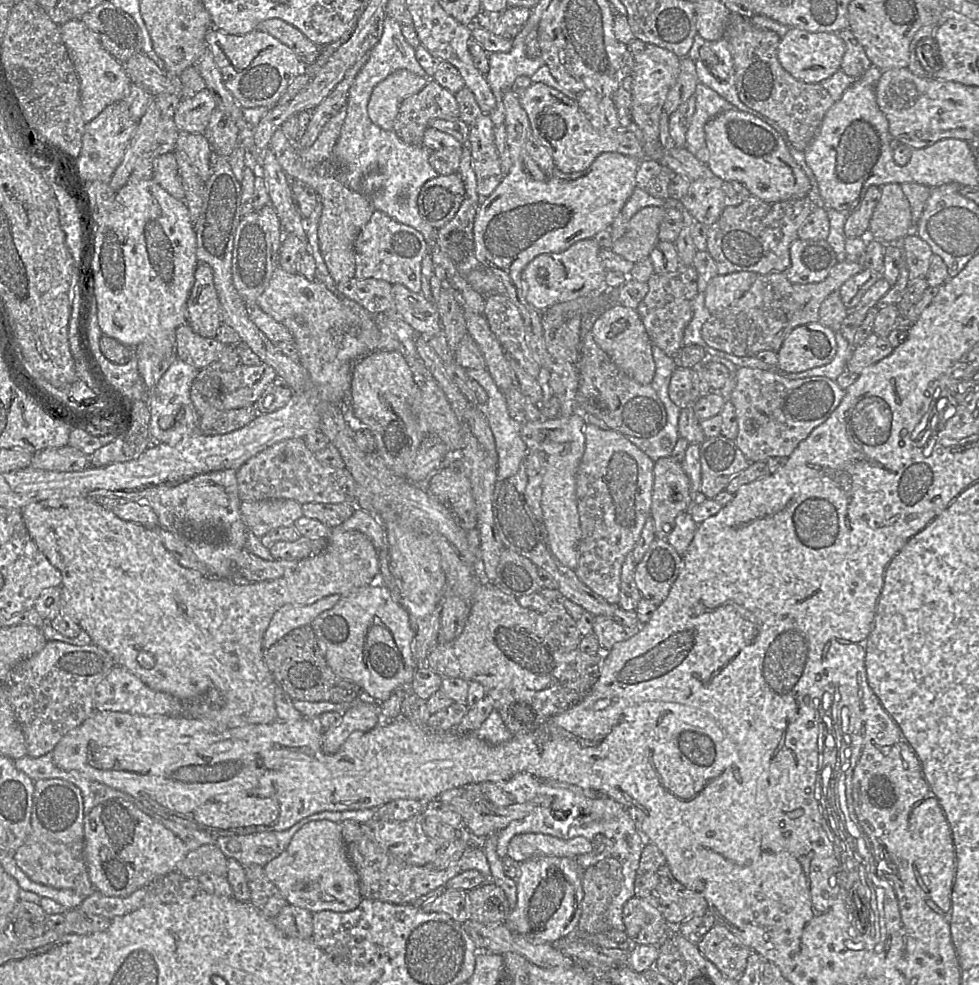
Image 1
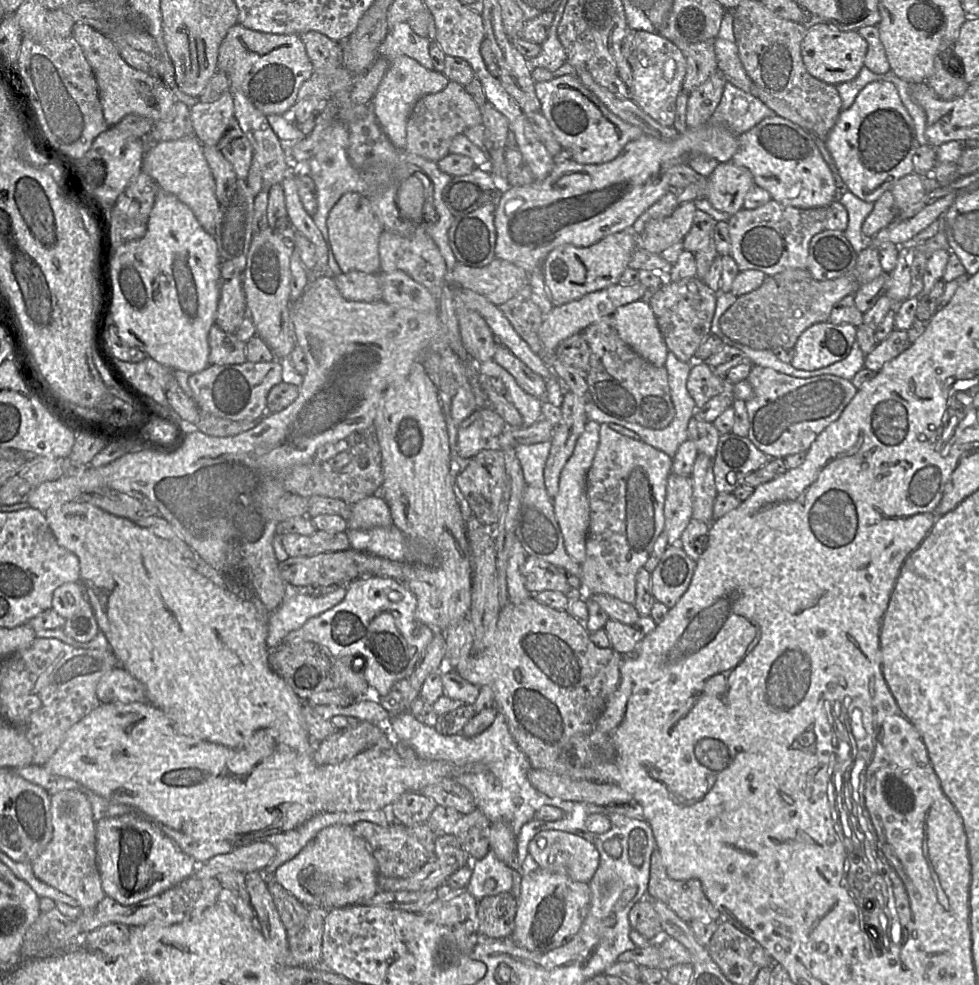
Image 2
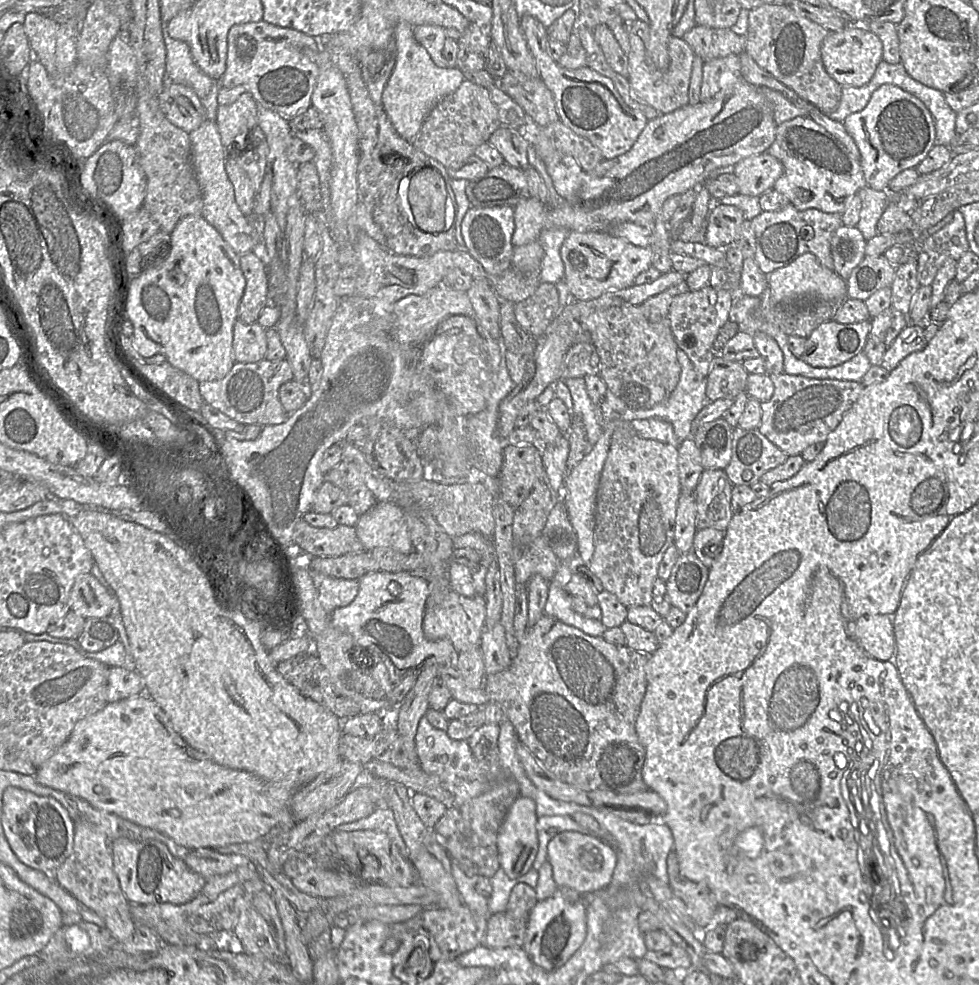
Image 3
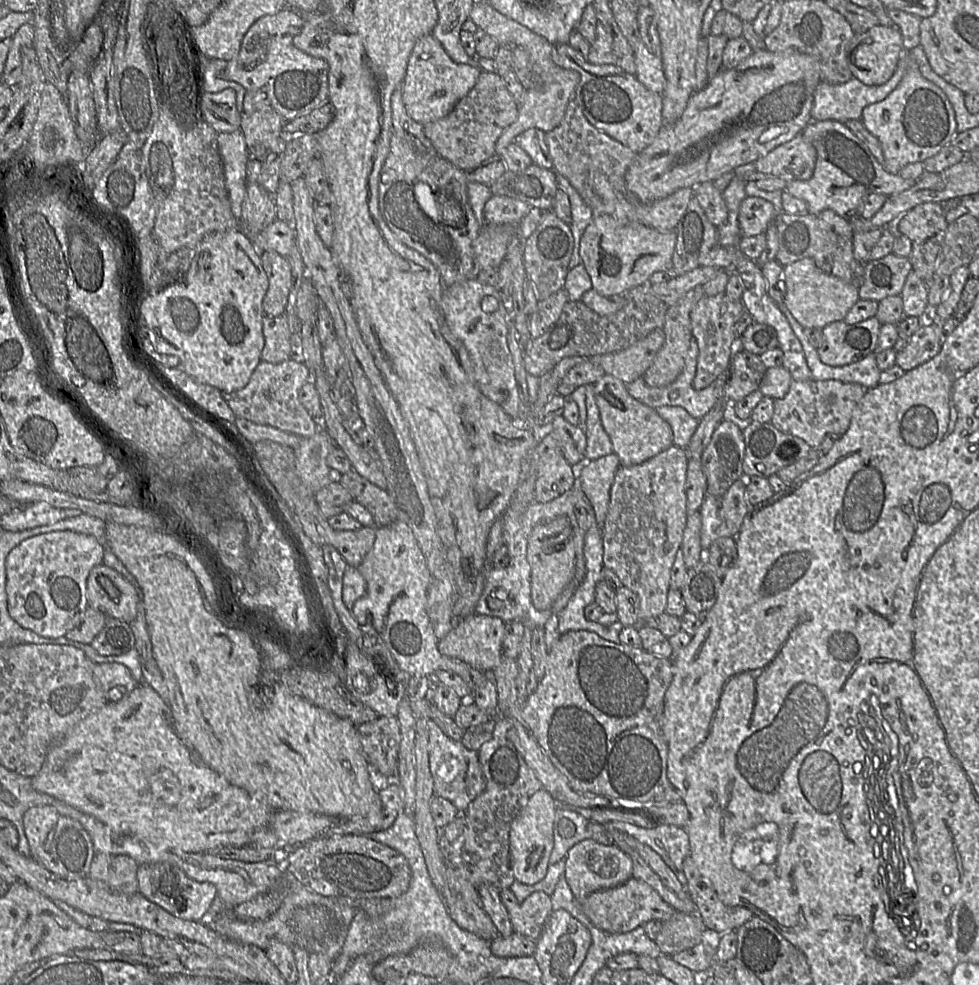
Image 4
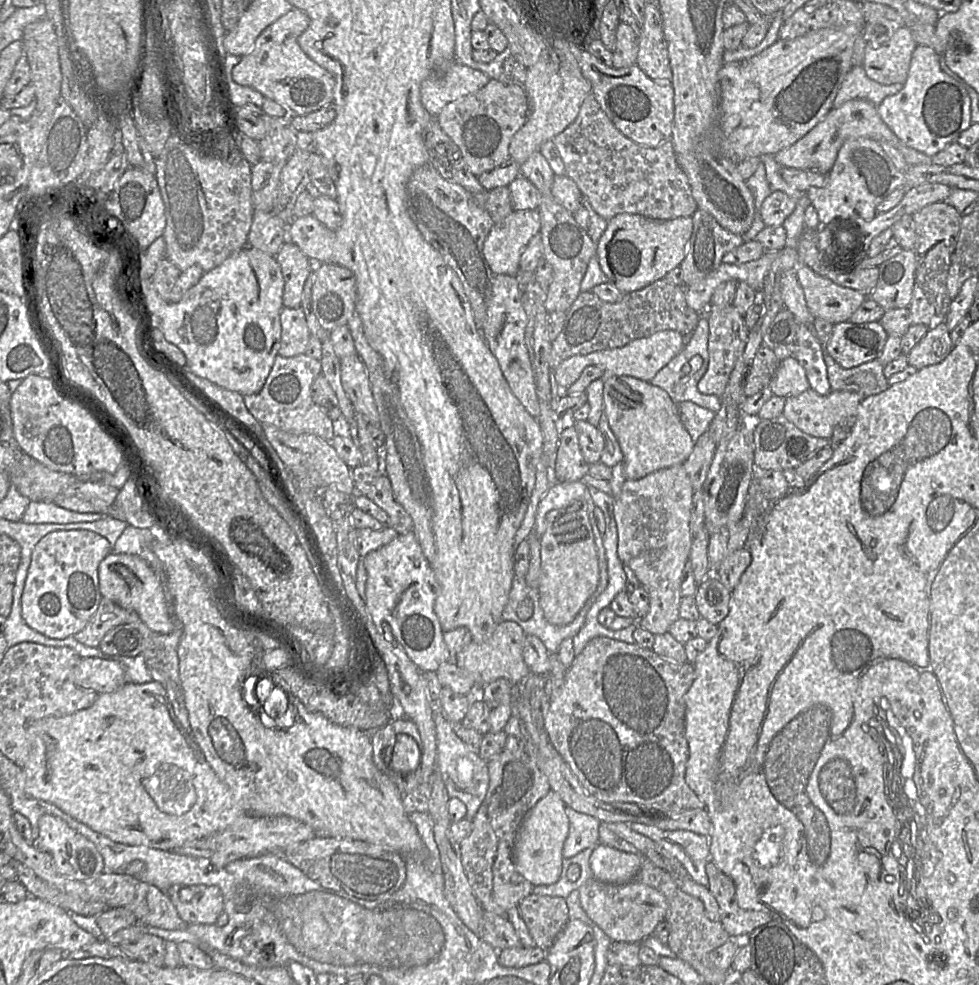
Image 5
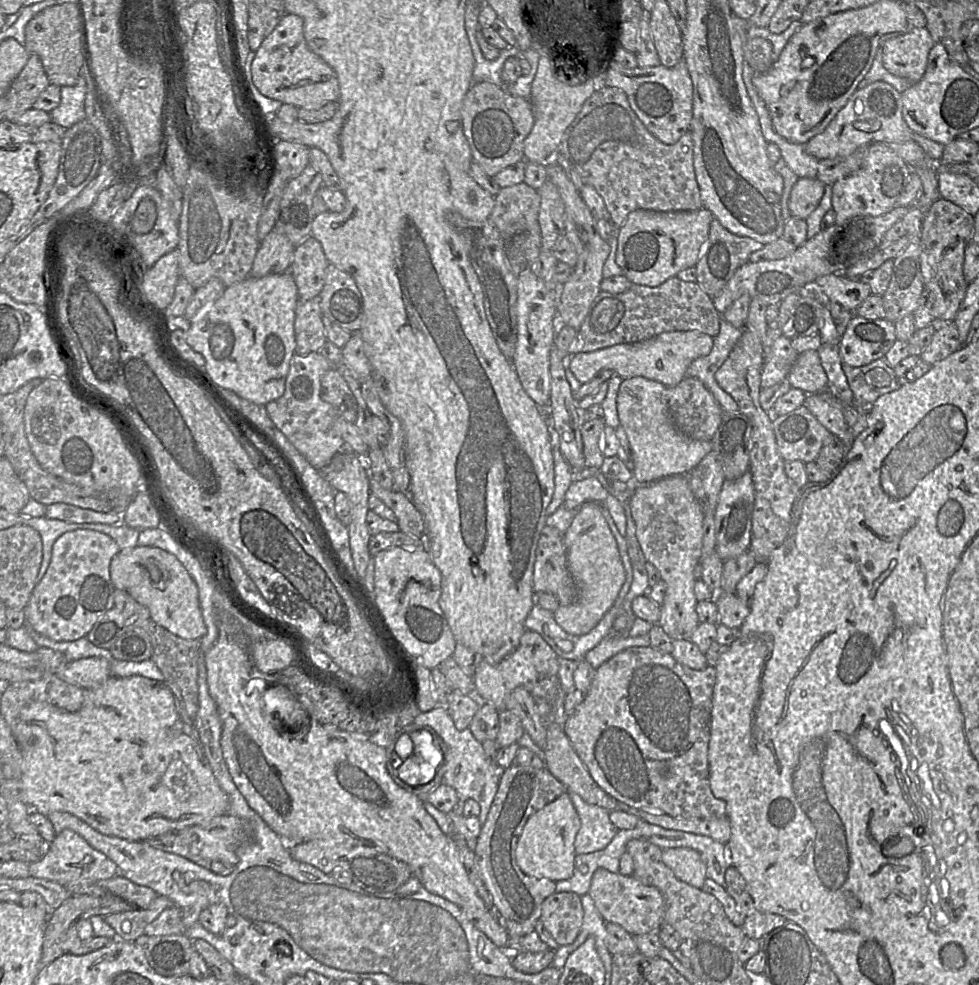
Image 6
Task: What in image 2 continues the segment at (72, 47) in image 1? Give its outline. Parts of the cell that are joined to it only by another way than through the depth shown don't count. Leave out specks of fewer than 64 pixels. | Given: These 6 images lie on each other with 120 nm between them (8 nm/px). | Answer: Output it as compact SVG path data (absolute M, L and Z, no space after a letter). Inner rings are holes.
M75 23L72 37L80 45L84 56L95 75L103 115L109 126L114 126L120 119L129 114L136 114L162 121L169 117L178 102L174 90L153 72L137 70L131 67L120 55L115 43L105 34L84 23Z

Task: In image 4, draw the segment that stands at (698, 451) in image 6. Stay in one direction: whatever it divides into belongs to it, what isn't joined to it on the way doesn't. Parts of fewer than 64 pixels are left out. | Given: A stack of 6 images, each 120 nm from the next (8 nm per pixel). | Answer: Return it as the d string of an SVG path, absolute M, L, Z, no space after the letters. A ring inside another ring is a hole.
M606 374L592 386L603 428L622 466L641 464L673 445L673 432L669 423L658 414L657 408L634 398L628 392L625 382Z

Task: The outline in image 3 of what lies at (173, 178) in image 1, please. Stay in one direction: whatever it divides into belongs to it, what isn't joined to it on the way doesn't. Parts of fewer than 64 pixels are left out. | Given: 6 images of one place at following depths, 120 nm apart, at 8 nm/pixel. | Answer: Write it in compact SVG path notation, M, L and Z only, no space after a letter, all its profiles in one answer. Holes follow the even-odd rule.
M206 119L197 129L189 133L189 137L192 164L203 196L202 217L238 254L261 250L262 235L257 232L236 203L234 188L225 169L229 151L222 144L215 120Z

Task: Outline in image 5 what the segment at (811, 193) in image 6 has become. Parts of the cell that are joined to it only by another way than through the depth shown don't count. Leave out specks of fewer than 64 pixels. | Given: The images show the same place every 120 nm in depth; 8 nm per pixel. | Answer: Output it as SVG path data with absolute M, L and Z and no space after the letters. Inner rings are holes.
M774 191L765 198L758 209L758 217L766 227L781 226L795 211L799 196L789 196L780 191Z

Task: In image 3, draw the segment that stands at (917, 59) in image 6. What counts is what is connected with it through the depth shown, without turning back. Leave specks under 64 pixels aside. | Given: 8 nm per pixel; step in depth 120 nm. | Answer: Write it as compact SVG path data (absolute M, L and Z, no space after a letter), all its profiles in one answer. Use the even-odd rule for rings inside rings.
M864 25L831 30L821 45L821 58L827 73L841 86L863 86L873 77L882 61L883 47L879 37Z

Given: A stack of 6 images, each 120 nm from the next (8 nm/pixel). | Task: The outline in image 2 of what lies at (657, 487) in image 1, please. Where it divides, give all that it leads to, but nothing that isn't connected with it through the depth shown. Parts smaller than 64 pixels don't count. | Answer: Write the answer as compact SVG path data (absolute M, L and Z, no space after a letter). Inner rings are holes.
M670 473L664 503L665 526L669 545L678 545L692 519L692 481L690 477Z

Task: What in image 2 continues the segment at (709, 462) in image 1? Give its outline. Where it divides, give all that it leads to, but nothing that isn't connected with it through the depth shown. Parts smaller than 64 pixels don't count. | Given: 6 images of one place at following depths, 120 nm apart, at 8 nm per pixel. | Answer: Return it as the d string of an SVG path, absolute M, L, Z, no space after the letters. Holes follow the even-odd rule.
M732 432L722 434L712 459L718 494L732 493L742 486L743 479L764 466L769 458L747 436Z

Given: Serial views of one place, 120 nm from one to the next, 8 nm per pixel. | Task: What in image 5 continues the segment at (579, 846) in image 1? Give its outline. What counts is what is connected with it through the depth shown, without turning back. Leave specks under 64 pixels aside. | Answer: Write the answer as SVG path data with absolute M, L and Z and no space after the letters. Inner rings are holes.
M597 844L590 856L593 879L610 884L624 884L634 880L641 865L640 854L620 851L604 844Z

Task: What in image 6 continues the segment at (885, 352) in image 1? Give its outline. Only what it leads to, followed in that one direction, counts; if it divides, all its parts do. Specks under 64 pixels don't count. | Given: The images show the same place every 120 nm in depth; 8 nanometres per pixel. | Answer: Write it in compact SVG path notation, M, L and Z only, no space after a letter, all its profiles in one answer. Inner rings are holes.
M940 322L930 344L922 351L919 358L932 366L959 350L963 345L954 322Z

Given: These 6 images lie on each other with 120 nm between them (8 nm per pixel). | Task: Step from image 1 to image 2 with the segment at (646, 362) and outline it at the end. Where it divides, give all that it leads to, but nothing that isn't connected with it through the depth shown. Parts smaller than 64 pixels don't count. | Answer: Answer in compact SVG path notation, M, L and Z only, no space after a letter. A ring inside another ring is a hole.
M647 300L619 307L610 319L619 337L637 354L654 366L664 366L669 350Z

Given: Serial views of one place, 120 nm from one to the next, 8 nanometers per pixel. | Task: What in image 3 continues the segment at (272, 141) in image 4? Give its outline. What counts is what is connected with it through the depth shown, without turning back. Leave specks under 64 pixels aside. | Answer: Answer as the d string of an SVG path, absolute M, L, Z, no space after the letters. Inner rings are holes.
M248 92L230 105L219 105L214 120L229 155L236 155L245 148L245 136L257 127L258 108L258 103Z

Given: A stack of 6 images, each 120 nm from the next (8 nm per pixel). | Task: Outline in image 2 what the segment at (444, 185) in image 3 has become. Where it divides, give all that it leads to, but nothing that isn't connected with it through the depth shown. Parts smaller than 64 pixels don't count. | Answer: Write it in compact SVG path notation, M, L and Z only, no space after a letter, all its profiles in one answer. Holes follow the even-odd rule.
M415 172L403 180L397 192L397 205L401 213L414 224L425 222L424 205L433 197L433 185L428 176Z

